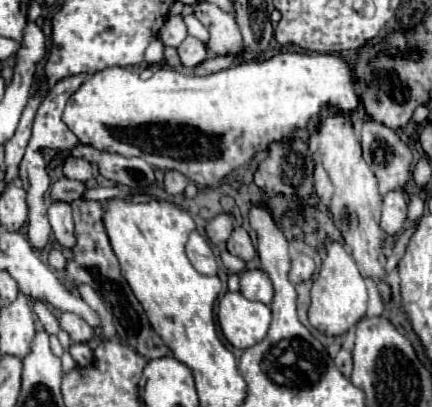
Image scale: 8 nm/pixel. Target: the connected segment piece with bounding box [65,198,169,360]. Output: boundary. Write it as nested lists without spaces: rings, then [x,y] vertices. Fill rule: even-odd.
[[[79,198],[79,200],[71,202],[71,208],[73,208],[73,220],[75,220],[77,246],[73,248],[73,260],[67,262],[65,278],[71,284],[75,284],[75,286],[81,284],[81,282],[85,282],[85,284],[89,284],[101,296],[103,304],[113,314],[113,324],[117,328],[119,338],[125,344],[129,344],[131,348],[135,348],[147,360],[169,356],[169,348],[163,344],[163,340],[151,328],[151,324],[149,324],[149,320],[147,320],[147,316],[145,316],[139,300],[133,296],[127,280],[119,272],[119,262],[115,258],[115,252],[111,250],[111,244],[107,240],[105,226],[101,222],[101,214],[103,214],[101,202],[85,202],[83,198]]]

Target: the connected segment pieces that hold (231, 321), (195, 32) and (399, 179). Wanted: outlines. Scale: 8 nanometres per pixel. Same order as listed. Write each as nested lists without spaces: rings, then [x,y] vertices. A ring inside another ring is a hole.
[[[227,292],[219,300],[217,318],[225,340],[239,350],[261,342],[271,326],[269,306],[247,300],[241,292]]]
[[[187,14],[187,16],[183,16],[183,20],[185,20],[185,24],[187,24],[187,30],[189,30],[189,34],[191,36],[195,36],[195,38],[199,38],[203,44],[207,44],[209,42],[209,32],[207,32],[207,28],[193,16],[193,14]]]
[[[367,120],[361,130],[363,158],[379,180],[379,194],[401,190],[411,180],[413,154],[409,146],[395,134],[395,130]]]

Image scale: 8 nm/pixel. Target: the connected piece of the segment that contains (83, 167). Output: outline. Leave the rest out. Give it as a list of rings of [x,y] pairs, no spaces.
[[[67,156],[67,160],[61,166],[63,176],[71,178],[71,180],[79,180],[85,182],[91,178],[91,164],[83,158],[75,158],[75,156]]]

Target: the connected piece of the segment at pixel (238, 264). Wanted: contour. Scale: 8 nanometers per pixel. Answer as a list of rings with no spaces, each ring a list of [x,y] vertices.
[[[223,254],[221,260],[223,260],[223,264],[225,264],[225,268],[227,268],[229,272],[243,272],[243,270],[245,270],[245,260],[241,260],[241,258],[237,258],[237,256]]]

